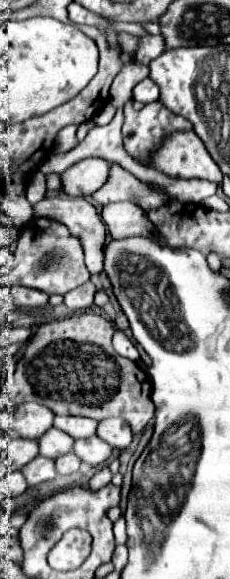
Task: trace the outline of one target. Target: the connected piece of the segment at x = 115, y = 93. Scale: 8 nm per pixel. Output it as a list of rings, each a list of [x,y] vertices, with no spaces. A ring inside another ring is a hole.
[[[127,64],[121,68],[121,72],[115,76],[113,84],[111,84],[111,104],[115,108],[121,108],[129,98],[131,98],[131,90],[137,82],[141,82],[143,78],[149,76],[149,68],[143,64]]]

